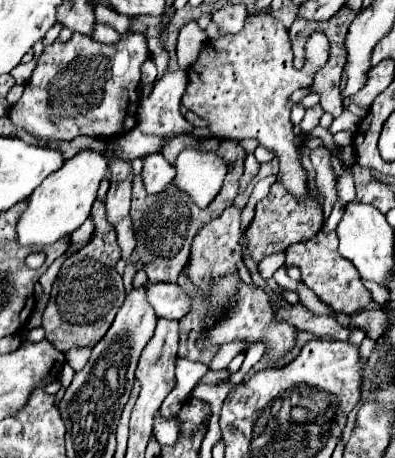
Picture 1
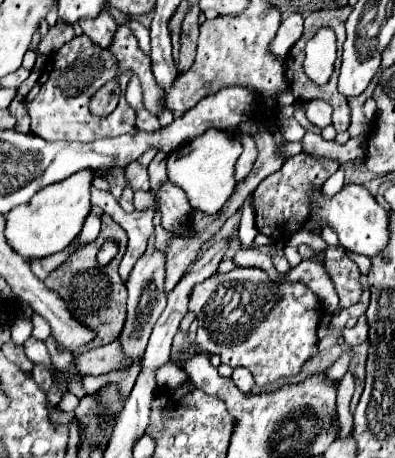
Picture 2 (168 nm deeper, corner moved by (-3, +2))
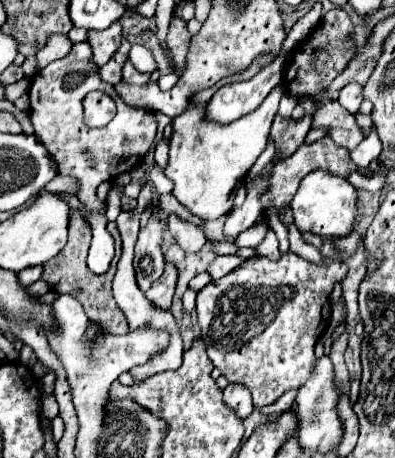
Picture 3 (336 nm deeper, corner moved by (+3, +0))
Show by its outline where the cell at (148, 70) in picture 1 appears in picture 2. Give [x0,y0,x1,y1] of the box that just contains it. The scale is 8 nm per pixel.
[126,20,150,54]

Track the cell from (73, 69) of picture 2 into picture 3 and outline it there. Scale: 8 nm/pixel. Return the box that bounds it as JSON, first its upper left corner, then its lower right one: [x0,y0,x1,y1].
[28,42,158,274]

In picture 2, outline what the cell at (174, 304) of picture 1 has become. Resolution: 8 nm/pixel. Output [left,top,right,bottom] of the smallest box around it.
[188,268,324,386]

